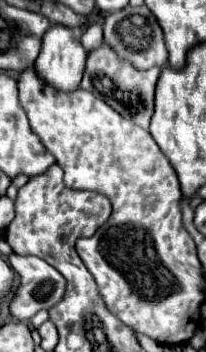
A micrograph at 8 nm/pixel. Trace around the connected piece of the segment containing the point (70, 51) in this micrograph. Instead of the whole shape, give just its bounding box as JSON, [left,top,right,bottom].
[32,24,86,92]

